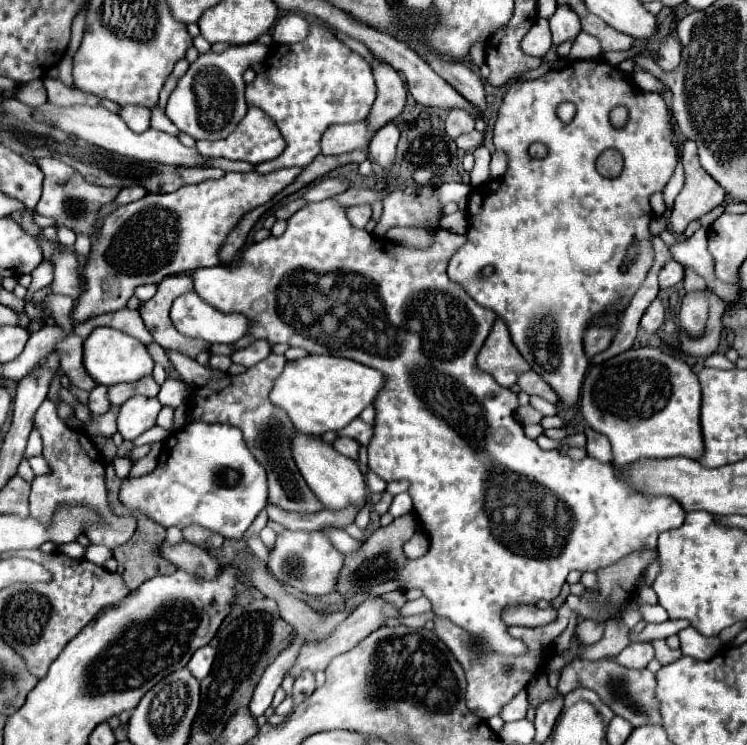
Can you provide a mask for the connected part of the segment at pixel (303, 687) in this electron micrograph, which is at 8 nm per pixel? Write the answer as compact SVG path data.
M303 671L293 685L293 699L295 705L299 705L301 701L305 701L305 697L309 697L315 691L315 675L311 671Z

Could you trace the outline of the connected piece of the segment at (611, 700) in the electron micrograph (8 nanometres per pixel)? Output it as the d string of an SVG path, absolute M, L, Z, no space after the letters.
M573 659L561 671L561 679L557 685L559 695L567 695L577 687L593 689L603 703L607 703L615 715L627 719L633 727L641 725L661 725L661 713L655 701L655 675L649 669L627 669L621 667L615 659L599 659L599 661L583 661Z

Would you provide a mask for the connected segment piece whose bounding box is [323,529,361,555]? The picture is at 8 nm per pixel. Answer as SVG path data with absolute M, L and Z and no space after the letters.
M323 529L323 533L329 537L329 541L331 541L343 555L353 553L353 551L357 551L357 549L361 547L359 541L355 541L353 537L349 537L349 535L347 535L345 531L341 531L341 529Z

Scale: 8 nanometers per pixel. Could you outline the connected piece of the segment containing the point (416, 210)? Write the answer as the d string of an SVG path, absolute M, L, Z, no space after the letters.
M423 185L413 193L393 191L383 201L383 217L373 235L383 237L391 227L429 227L437 229L443 217L443 207L437 201L437 187Z

